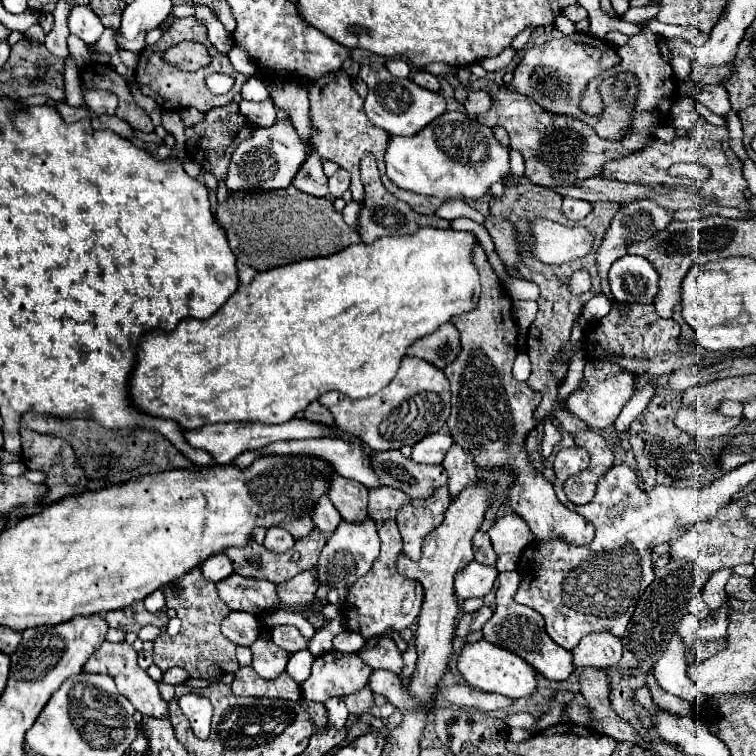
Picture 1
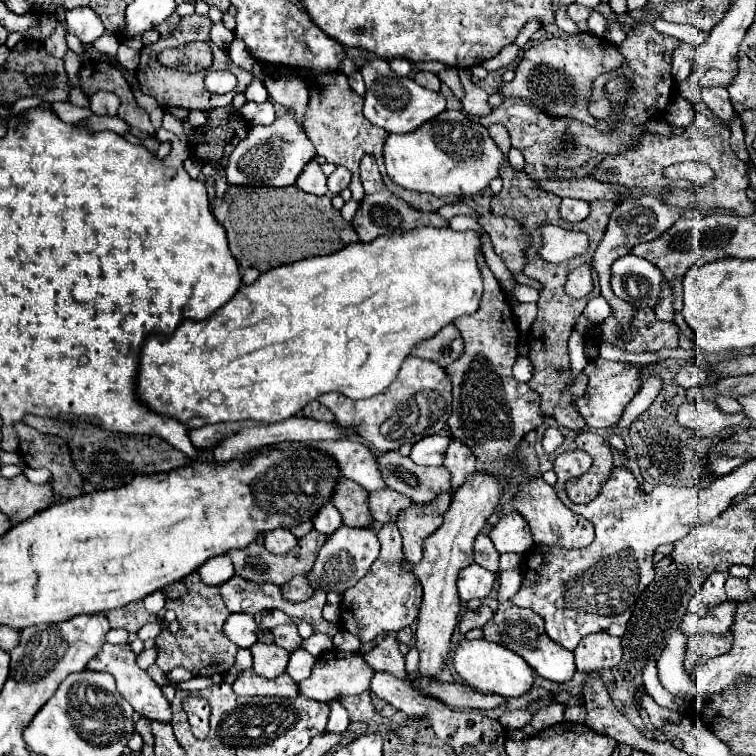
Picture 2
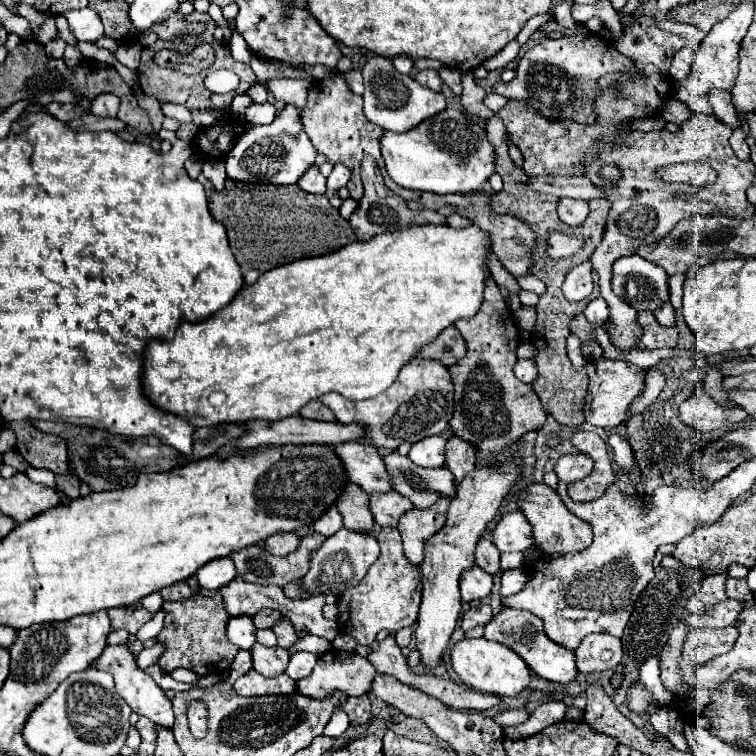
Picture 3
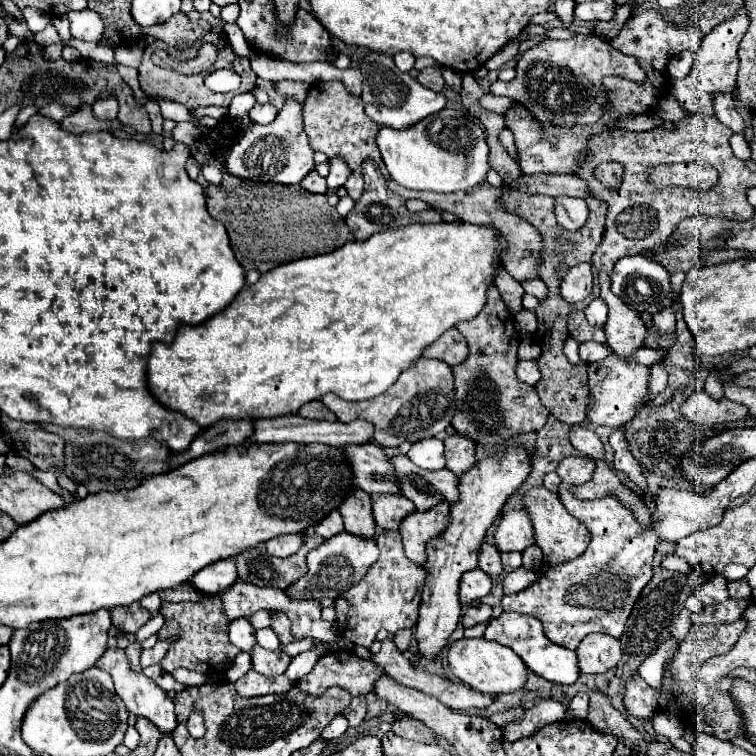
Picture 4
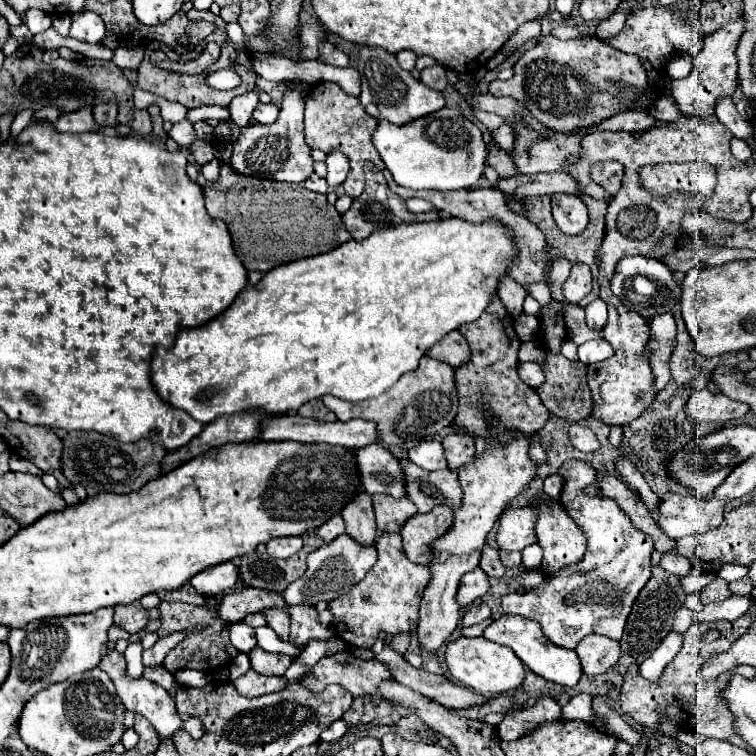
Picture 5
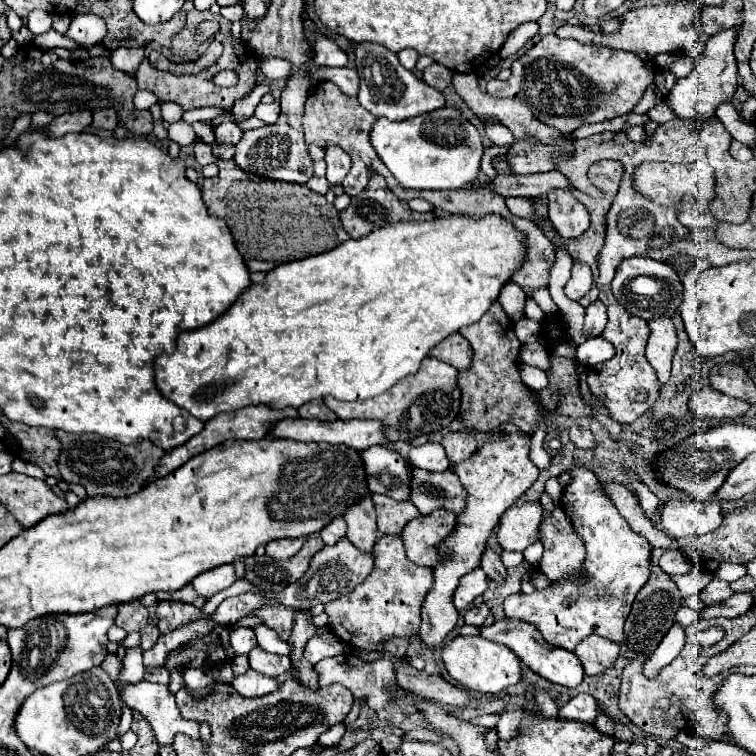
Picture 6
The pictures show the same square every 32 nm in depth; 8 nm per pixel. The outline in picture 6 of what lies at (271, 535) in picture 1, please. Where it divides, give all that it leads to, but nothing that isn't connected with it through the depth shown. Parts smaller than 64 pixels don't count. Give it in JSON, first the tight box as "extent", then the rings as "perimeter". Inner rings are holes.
{"extent":[266,538,304,560],"perimeter":[[[302,538],[272,540],[272,542],[266,546],[266,556],[278,558],[278,560],[286,560],[286,558],[292,558],[294,554],[298,554],[298,550],[302,548],[302,544],[304,544]]]}

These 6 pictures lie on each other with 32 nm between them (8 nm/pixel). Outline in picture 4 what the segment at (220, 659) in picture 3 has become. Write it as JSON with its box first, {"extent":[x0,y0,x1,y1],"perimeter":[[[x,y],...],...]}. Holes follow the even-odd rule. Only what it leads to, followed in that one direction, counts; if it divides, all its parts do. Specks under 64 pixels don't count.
{"extent":[158,596,240,674],"perimeter":[[[204,596],[200,604],[194,602],[162,602],[160,614],[164,616],[164,630],[160,628],[158,638],[166,640],[170,636],[180,636],[178,642],[172,644],[160,666],[166,672],[174,672],[176,668],[196,668],[200,666],[202,674],[222,674],[230,668],[232,660],[240,652],[230,640],[228,640],[228,620],[224,620],[222,614],[222,600],[220,596]],[[192,644],[196,646],[196,652],[192,652]]]}

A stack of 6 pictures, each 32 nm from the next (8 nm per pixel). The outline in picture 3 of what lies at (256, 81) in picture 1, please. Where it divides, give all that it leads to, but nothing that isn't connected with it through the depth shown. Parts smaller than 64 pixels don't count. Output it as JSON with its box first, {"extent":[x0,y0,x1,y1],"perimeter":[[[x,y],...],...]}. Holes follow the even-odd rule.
{"extent":[247,83,268,103],"perimeter":[[[256,83],[250,88],[247,94],[252,98],[255,103],[265,103],[268,100],[268,92],[266,88],[259,83]]]}

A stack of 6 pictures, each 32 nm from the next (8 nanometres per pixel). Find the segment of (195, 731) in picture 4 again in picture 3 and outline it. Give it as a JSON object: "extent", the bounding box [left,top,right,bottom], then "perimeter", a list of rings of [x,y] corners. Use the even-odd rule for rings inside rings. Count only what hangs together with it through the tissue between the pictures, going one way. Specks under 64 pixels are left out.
{"extent":[188,702,207,739],"perimeter":[[[192,702],[188,708],[188,724],[194,734],[194,738],[202,739],[206,736],[207,728],[207,710],[202,702]]]}

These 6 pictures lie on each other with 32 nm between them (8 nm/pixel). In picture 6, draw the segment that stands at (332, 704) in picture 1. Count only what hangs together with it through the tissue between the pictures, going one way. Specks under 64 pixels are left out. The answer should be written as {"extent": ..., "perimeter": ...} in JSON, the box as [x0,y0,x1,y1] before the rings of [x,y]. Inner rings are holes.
{"extent":[316,724,346,748],"perimeter":[[[338,724],[336,728],[330,728],[328,732],[324,732],[324,734],[318,738],[318,742],[316,742],[316,744],[318,744],[320,748],[336,748],[336,746],[340,744],[340,740],[342,740],[344,732],[346,732],[344,724]]]}

